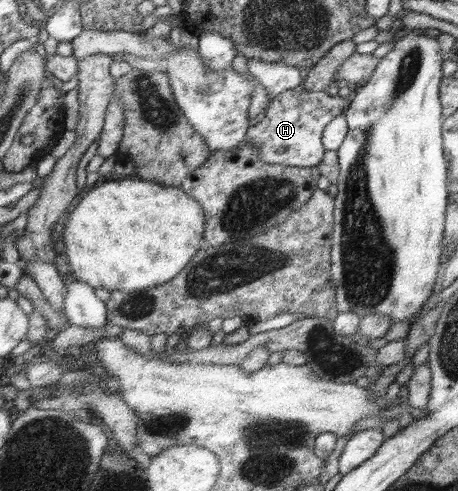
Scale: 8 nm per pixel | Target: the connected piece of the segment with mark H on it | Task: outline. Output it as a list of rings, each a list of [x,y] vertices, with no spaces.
[[[294,89],[273,97],[260,118],[245,133],[244,143],[258,151],[258,159],[264,163],[288,167],[317,167],[324,157],[322,135],[324,129],[341,115],[350,102],[345,91],[336,96],[326,91]]]

